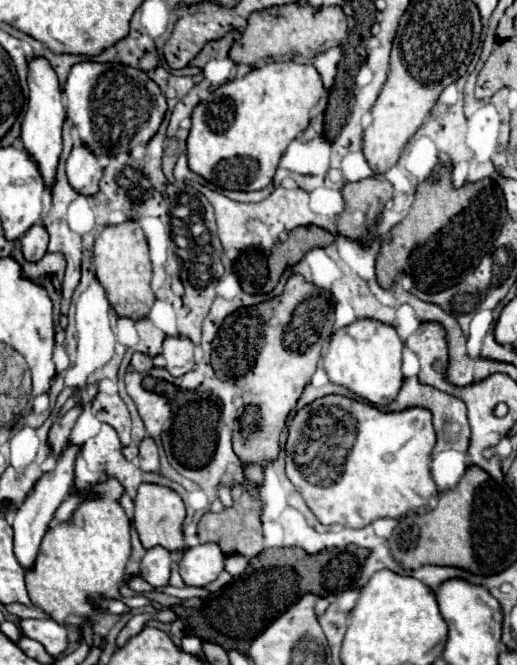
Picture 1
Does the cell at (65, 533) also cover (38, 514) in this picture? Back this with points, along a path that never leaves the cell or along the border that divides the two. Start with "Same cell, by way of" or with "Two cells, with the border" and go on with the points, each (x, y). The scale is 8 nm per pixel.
Two cells, with the border (25, 571), (28, 571), (28, 568), (31, 568), (34, 565), (42, 540), (44, 539), (46, 532), (48, 532), (48, 530), (53, 525)

